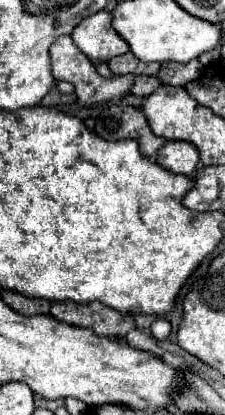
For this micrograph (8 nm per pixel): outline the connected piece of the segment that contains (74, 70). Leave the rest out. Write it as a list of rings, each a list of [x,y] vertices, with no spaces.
[[[59,36],[51,48],[49,48],[49,54],[51,54],[51,68],[53,68],[53,78],[57,82],[71,82],[75,86],[75,94],[79,98],[79,104],[83,106],[93,106],[93,104],[99,104],[99,102],[109,102],[109,100],[115,100],[115,98],[121,98],[121,96],[127,96],[131,94],[129,88],[133,86],[133,80],[135,76],[133,74],[123,74],[123,76],[113,76],[113,78],[103,78],[101,74],[97,74],[93,70],[93,64],[91,60],[75,46],[75,42],[71,40],[71,36]]]

